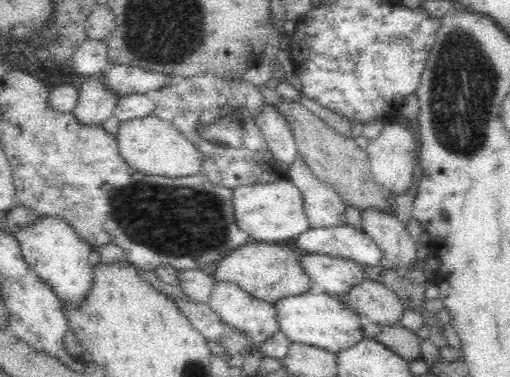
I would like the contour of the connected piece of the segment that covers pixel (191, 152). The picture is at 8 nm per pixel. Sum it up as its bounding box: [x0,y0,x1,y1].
[115,115,202,178]

